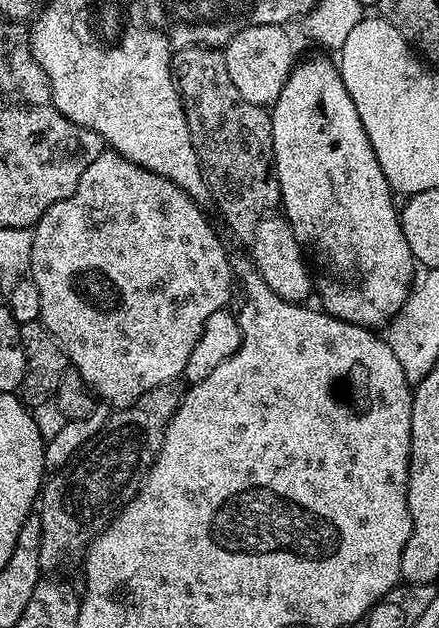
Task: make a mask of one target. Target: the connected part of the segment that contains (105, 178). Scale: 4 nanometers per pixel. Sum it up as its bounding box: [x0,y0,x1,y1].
[30,152,234,408]

